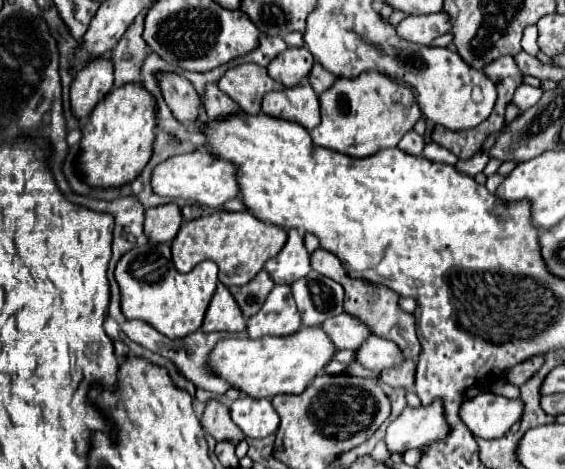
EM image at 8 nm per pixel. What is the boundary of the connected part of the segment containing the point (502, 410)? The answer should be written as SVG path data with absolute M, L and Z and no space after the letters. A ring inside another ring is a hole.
M493 392L477 394L459 408L459 418L471 430L471 434L493 440L501 438L523 414L521 398L505 398Z

